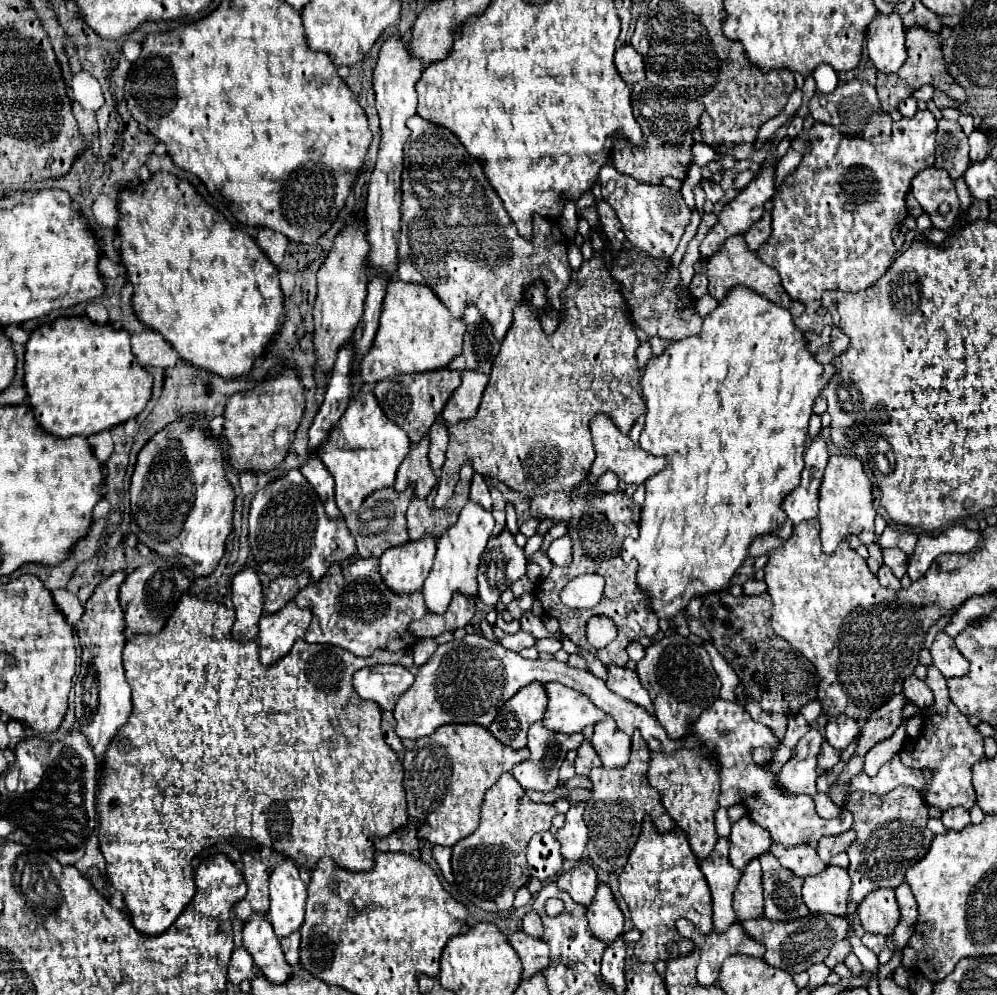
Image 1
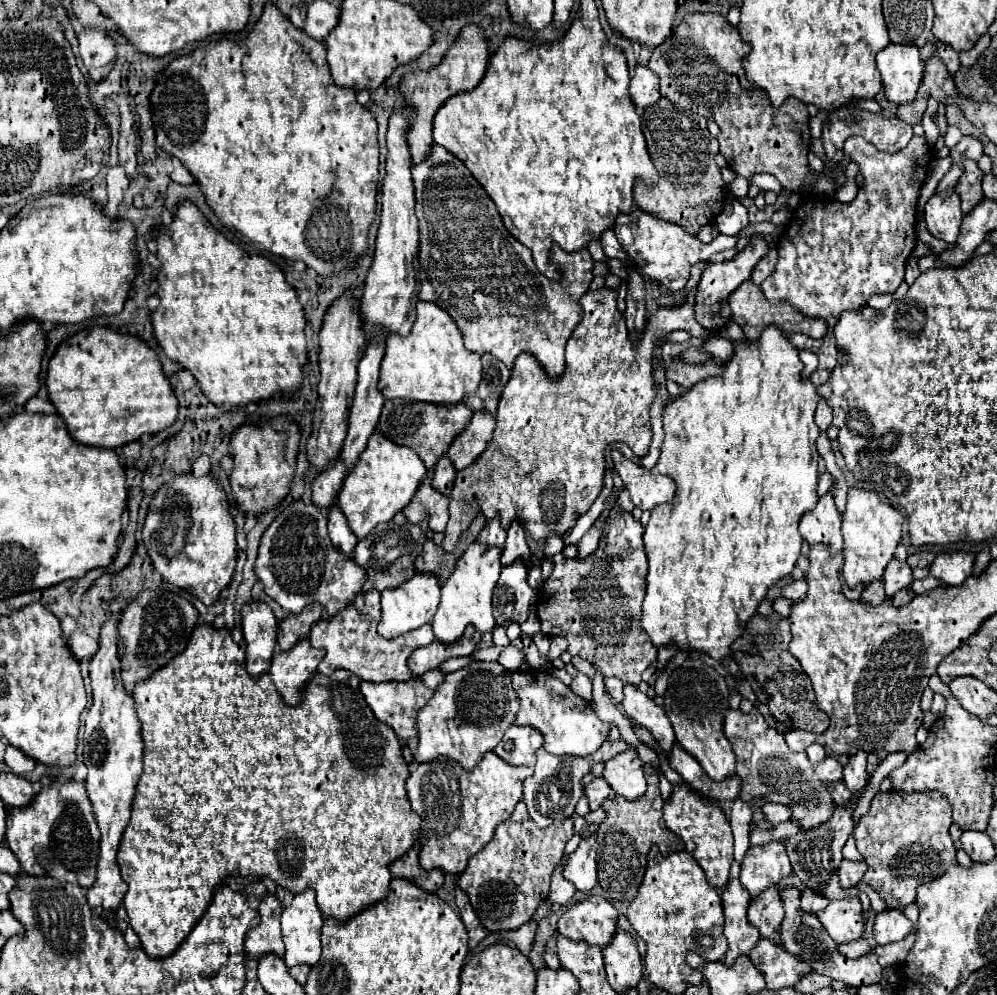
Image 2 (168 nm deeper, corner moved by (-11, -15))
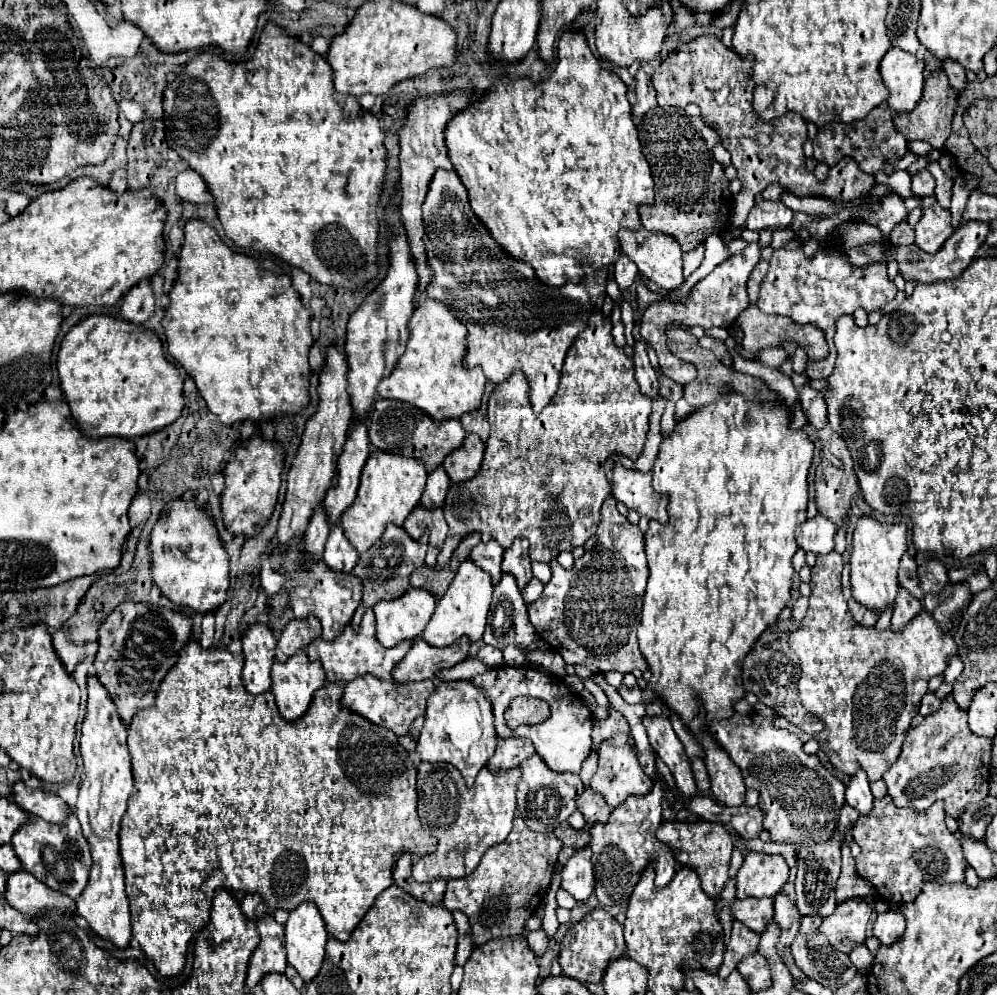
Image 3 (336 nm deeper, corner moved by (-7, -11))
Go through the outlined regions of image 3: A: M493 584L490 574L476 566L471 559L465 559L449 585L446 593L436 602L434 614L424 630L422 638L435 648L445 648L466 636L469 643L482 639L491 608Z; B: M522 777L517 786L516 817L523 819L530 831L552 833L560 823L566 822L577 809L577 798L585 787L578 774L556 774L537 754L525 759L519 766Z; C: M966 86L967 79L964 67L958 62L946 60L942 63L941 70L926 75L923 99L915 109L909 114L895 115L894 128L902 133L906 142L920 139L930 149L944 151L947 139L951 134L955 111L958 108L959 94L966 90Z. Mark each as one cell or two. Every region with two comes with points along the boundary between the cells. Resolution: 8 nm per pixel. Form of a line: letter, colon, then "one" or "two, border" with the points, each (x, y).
A: one
B: one
C: two, border (941, 70), (947, 76), (951, 87), (958, 94)

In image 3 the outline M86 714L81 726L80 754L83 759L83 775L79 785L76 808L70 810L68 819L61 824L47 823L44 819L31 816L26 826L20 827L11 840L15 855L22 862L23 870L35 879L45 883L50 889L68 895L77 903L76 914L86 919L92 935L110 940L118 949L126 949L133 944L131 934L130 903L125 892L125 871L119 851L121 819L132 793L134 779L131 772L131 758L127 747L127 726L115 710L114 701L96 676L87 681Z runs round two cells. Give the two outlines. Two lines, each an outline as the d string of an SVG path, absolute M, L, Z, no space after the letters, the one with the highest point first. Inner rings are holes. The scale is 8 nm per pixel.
M90 677L87 682L88 704L81 721L80 739L84 772L74 810L82 835L90 844L92 867L84 891L75 899L76 914L86 919L92 935L110 940L118 949L126 949L133 941L130 903L125 892L125 871L119 851L119 832L134 783L127 747L127 726L123 725L114 701L97 677Z
M70 810L68 819L61 824L47 823L44 819L31 816L26 826L20 827L11 840L15 855L22 862L23 870L50 889L77 899L88 883L92 858L90 844L82 835L75 810Z

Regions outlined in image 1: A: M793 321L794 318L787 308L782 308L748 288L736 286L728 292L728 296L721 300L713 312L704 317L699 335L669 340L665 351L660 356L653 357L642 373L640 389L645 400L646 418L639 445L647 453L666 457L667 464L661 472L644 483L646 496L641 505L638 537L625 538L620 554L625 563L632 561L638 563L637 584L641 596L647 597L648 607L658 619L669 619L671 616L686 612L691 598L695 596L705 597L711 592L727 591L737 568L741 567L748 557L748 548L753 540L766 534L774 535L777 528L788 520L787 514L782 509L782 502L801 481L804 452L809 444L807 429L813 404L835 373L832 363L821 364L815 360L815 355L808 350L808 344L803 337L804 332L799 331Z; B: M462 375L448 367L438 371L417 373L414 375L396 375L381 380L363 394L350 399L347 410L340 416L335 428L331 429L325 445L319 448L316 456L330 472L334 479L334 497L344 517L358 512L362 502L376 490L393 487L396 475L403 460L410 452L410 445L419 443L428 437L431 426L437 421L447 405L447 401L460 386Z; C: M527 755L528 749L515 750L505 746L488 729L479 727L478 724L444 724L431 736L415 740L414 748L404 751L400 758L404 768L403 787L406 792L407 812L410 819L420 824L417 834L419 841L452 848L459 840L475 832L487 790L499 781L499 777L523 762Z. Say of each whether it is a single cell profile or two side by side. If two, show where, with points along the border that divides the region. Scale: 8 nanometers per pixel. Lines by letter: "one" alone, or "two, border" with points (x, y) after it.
A: one
B: two, border (369, 391), (384, 414), (405, 432), (412, 444)
C: one

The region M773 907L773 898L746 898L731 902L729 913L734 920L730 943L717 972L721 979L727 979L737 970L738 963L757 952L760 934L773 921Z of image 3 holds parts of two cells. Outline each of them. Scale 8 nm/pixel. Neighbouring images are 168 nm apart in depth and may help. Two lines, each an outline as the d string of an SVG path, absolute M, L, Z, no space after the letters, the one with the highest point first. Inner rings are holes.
M746 898L731 902L729 913L734 920L744 923L748 929L762 934L773 921L773 898Z
M736 920L732 921L732 935L730 935L730 943L726 947L722 966L720 966L717 975L721 979L727 979L727 976L733 974L737 970L738 963L744 958L749 958L757 952L760 941L760 934L751 931Z

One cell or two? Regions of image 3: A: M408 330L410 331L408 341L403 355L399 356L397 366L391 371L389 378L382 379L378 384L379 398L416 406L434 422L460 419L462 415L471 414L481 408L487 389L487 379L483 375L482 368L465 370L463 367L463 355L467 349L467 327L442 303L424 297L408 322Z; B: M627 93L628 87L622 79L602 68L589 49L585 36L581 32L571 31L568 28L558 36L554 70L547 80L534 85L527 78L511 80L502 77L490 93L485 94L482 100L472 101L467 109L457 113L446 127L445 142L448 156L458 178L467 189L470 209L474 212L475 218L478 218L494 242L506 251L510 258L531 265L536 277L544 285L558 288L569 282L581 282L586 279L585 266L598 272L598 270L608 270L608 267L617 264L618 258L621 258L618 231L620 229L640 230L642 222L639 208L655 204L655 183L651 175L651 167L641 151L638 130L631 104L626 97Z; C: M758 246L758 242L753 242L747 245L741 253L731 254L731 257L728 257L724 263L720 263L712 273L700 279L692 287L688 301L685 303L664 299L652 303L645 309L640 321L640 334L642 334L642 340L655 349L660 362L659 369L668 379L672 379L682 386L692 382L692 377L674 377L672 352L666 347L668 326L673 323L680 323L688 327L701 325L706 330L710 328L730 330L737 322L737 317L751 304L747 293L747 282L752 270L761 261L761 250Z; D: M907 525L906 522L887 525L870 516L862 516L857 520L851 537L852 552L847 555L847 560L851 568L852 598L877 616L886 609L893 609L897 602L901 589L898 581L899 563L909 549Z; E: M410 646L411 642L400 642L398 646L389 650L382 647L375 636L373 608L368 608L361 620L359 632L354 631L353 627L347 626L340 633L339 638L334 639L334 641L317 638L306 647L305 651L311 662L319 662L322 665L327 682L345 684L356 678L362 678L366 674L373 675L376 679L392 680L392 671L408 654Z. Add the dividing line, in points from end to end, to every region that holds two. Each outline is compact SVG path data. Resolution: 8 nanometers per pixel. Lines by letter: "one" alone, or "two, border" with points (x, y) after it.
A: one
B: one
C: one
D: one
E: one

